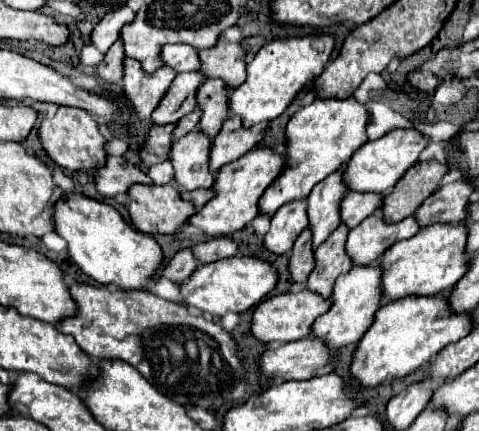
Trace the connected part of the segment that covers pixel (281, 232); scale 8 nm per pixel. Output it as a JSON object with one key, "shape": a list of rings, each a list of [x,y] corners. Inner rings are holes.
{"shape":[[[306,200],[284,204],[270,222],[270,230],[264,236],[264,248],[272,254],[286,254],[292,250],[298,234],[308,226]]]}

